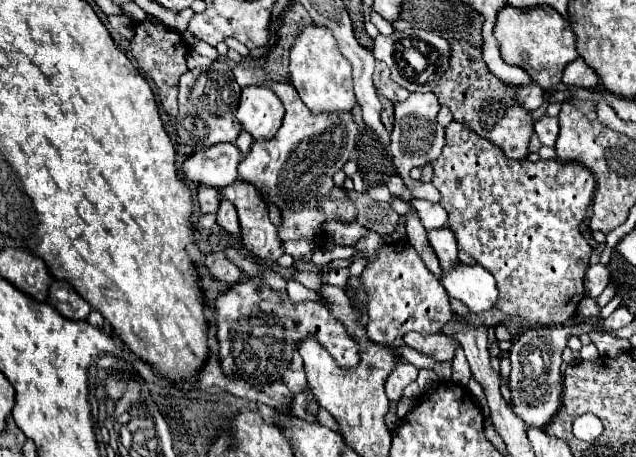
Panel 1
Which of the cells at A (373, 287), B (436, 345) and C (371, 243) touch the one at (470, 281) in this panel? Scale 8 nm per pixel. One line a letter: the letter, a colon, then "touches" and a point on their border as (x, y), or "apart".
A: touches (444, 288)
B: apart
C: apart

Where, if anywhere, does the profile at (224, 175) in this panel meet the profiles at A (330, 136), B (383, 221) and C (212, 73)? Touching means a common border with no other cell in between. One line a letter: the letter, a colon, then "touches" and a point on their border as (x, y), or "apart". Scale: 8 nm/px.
A: touches (236, 168)
B: apart
C: touches (213, 145)

